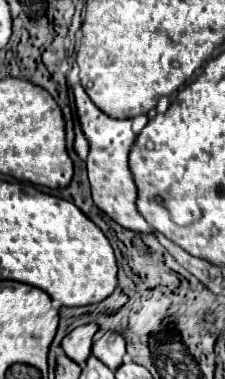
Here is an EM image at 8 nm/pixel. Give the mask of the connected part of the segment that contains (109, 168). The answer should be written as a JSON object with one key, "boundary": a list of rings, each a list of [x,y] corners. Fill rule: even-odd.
{"boundary":[[[77,77],[71,81],[71,85],[73,85],[73,95],[75,95],[77,117],[79,117],[83,135],[89,141],[87,173],[89,173],[93,203],[123,229],[131,229],[135,233],[153,233],[153,229],[137,213],[137,207],[135,207],[137,187],[135,187],[135,181],[133,181],[133,175],[129,171],[129,163],[127,163],[129,149],[135,141],[135,133],[131,131],[131,119],[113,119],[113,117],[105,115],[101,109],[97,109],[91,103],[91,99],[87,97],[87,93],[83,91]]]}

